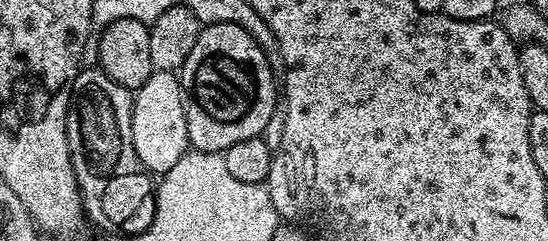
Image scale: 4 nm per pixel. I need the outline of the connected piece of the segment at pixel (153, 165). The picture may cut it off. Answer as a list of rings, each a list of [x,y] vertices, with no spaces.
[[[154,70],[147,84],[135,91],[133,100],[133,119],[131,120],[131,140],[139,156],[142,167],[157,176],[164,176],[168,170],[175,168],[179,160],[190,149],[187,136],[187,116],[185,115],[185,94],[181,91],[181,79],[172,70]]]

